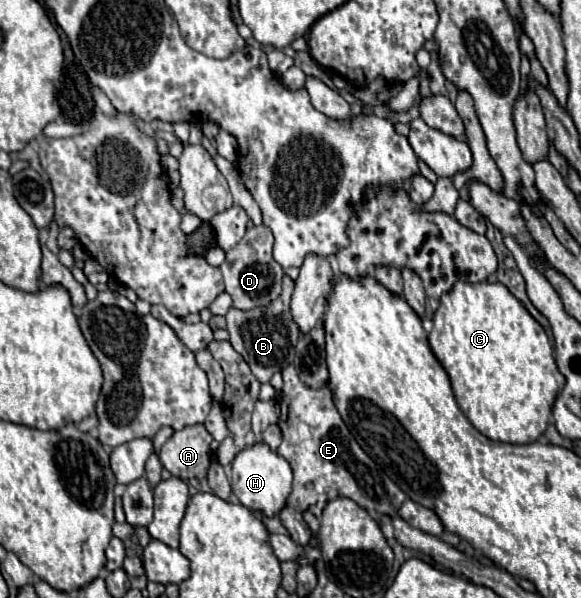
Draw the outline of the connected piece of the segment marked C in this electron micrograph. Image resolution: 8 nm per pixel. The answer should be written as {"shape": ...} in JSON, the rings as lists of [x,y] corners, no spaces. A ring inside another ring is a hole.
{"shape":[[[457,281],[441,295],[429,345],[451,377],[461,411],[477,431],[501,443],[533,443],[545,433],[565,377],[557,369],[545,329],[503,283]]]}

